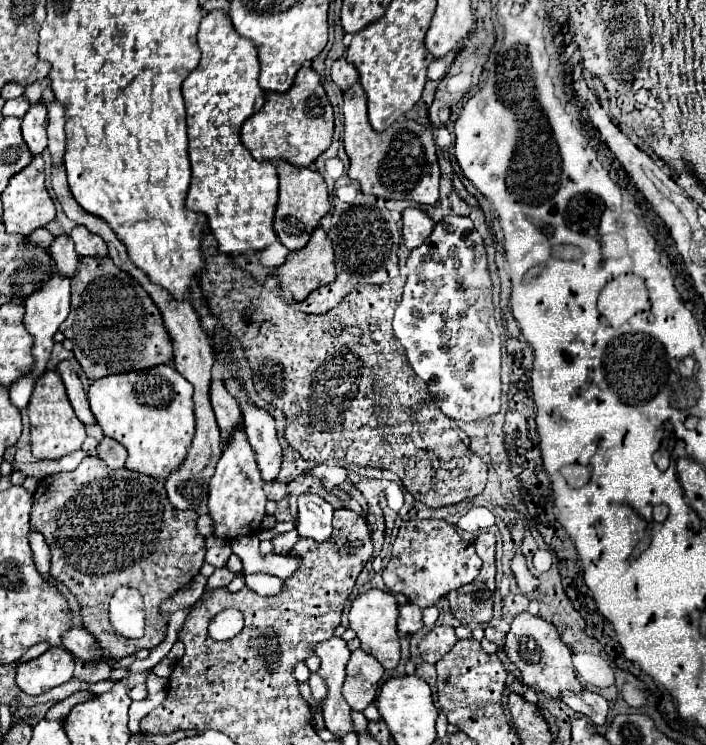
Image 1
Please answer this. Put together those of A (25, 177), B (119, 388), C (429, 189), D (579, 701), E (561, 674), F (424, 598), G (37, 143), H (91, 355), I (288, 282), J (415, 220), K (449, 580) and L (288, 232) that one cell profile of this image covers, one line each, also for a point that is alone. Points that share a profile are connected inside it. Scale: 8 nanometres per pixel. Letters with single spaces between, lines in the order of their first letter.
A
B
C
D
E
F K
G
H
I
J
L

